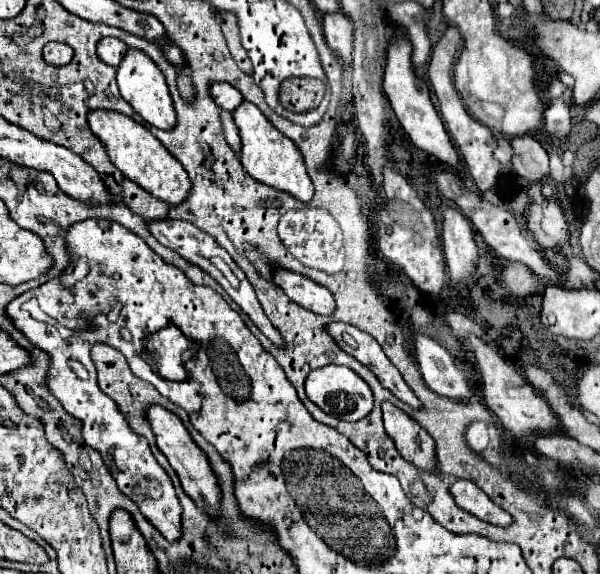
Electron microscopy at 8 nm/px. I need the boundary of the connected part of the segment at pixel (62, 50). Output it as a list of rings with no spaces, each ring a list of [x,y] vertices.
[[[49,42],[43,46],[43,58],[47,64],[55,64],[55,66],[63,66],[69,64],[73,58],[73,50],[67,44],[61,42]]]

